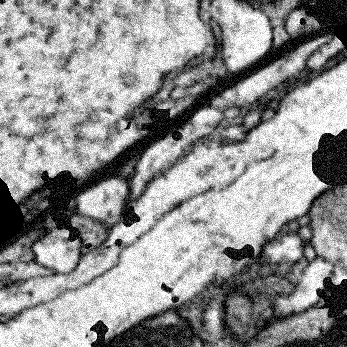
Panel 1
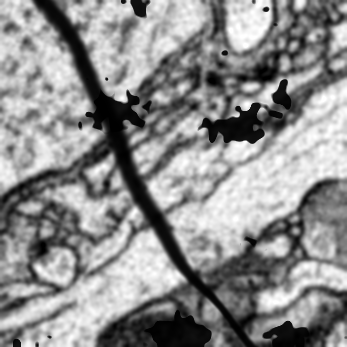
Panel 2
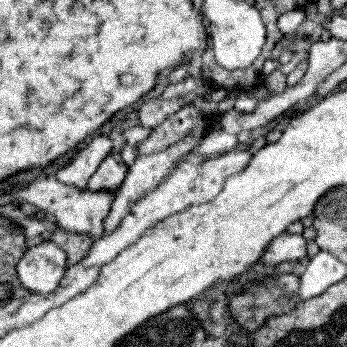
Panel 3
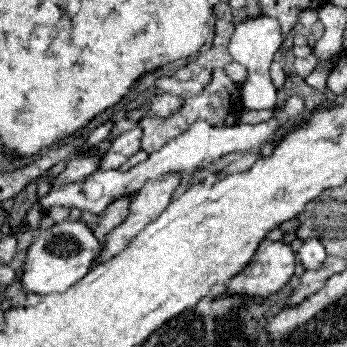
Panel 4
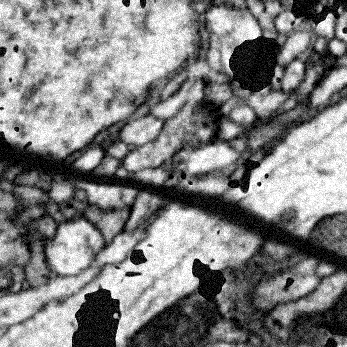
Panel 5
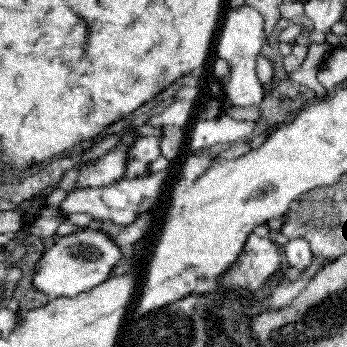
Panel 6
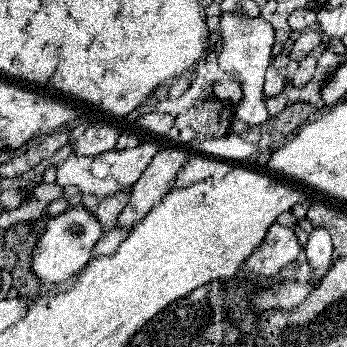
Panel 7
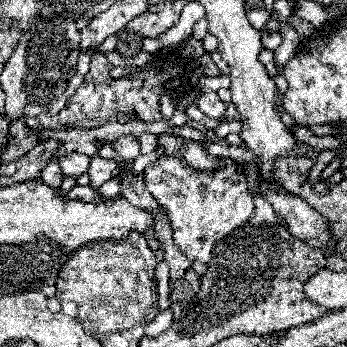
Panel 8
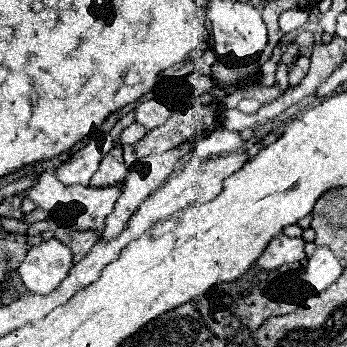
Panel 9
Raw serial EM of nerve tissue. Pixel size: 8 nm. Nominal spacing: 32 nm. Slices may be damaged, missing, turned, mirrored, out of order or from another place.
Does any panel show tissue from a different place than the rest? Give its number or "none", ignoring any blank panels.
8

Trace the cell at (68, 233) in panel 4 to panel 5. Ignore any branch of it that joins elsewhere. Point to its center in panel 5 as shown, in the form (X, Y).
(77, 245)

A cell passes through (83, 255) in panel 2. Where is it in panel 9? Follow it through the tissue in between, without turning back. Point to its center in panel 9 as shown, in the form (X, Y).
(80, 243)

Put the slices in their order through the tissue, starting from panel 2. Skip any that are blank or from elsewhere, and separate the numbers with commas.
2, 1, 3, 9, 5, 7, 6, 4

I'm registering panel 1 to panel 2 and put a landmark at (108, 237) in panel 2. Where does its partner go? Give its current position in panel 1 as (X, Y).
(97, 251)

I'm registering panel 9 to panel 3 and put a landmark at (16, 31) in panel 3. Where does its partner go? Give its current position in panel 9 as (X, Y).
(17, 30)

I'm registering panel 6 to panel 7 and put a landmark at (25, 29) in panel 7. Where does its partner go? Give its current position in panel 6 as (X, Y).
(41, 22)

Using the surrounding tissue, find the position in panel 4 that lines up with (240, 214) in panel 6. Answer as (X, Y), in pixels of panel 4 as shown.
(255, 219)

